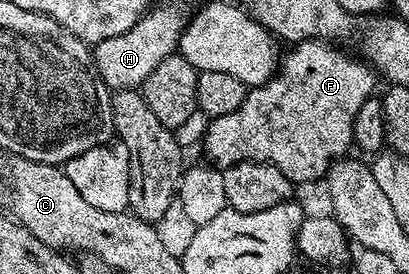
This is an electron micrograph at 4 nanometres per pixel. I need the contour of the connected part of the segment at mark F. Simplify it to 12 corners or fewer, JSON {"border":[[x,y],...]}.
{"border":[[319,40],[236,111],[205,160],[321,182],[351,152],[374,70]]}

